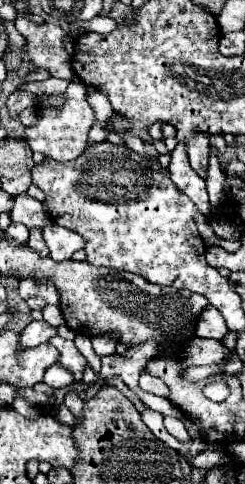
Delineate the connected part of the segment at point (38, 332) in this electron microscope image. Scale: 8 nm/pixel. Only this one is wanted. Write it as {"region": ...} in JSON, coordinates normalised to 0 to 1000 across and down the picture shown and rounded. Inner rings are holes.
{"region":[[[127,663],[102,680],[94,680],[94,688],[86,688],[86,713],[102,717],[143,717],[143,713],[167,713],[167,709],[184,709],[184,705],[200,705],[208,696],[224,696],[233,692],[233,676],[216,676],[216,671],[200,671],[192,663]]]}

